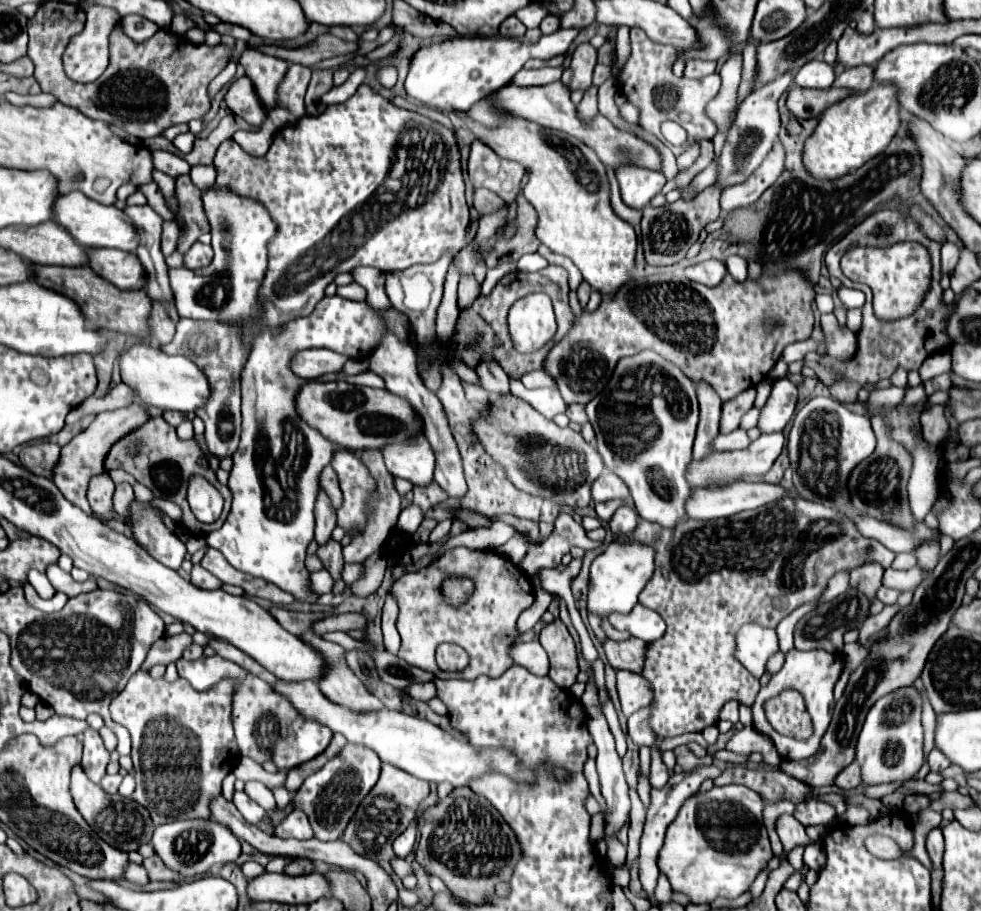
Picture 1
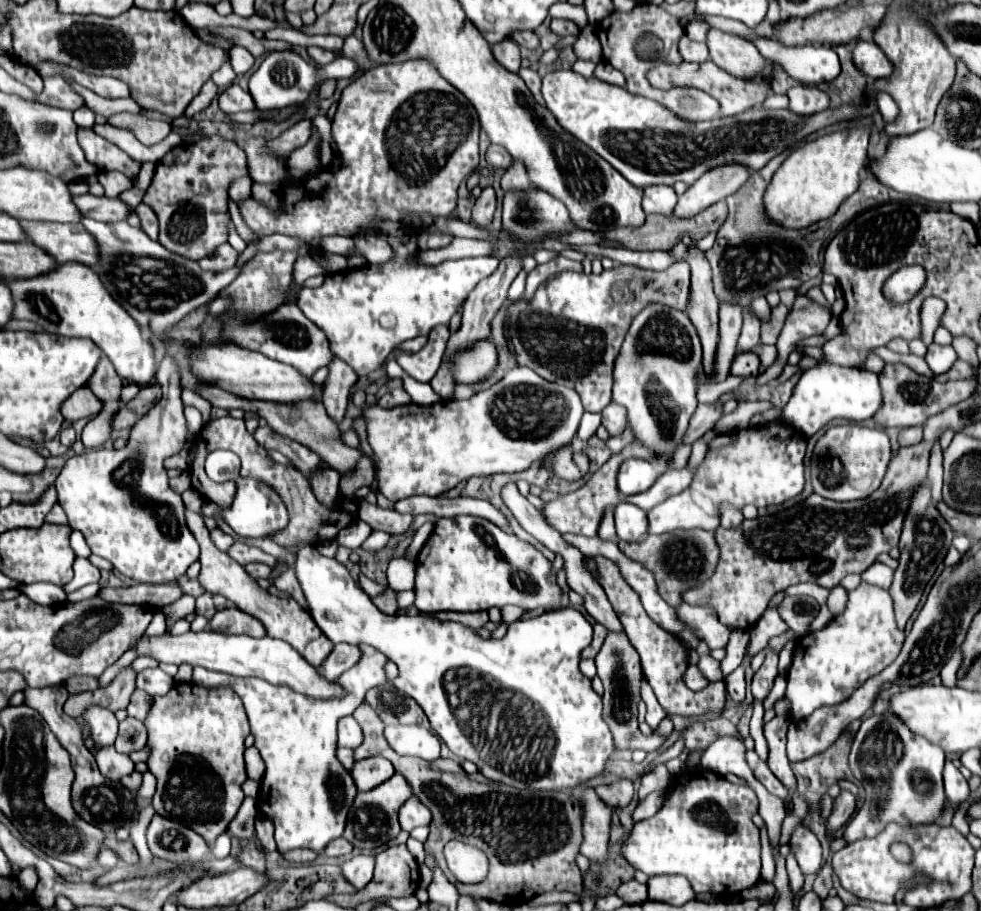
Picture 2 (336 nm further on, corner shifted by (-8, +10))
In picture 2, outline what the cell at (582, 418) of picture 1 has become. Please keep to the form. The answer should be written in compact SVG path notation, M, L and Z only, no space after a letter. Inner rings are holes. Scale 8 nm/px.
M612 401L602 409L602 425L610 435L620 435L626 429L626 409Z

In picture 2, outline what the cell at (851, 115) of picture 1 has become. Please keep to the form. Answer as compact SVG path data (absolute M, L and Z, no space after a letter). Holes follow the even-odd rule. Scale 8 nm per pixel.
M848 129L798 145L774 173L770 187L766 187L764 207L770 223L810 227L810 223L832 217L840 203L860 185L860 171L868 161L868 133L868 129Z

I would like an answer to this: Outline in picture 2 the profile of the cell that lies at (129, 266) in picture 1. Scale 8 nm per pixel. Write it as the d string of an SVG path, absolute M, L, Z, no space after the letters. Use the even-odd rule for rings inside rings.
M22 221L26 239L54 255L56 263L76 261L84 265L98 263L98 245L82 223L42 223Z

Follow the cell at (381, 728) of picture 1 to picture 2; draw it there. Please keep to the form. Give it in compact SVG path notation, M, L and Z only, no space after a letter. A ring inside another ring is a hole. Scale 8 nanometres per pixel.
M204 629L200 633L188 631L178 637L166 635L166 633L160 637L142 635L134 639L130 649L136 651L138 657L154 657L160 663L174 663L174 665L190 663L190 665L200 665L210 671L222 671L236 677L260 677L270 683L286 683L294 691L314 699L334 699L334 697L346 695L336 683L330 683L328 679L320 677L316 669L310 667L310 663L306 663L306 659L302 659L302 655L298 655L298 651L294 651L288 643L280 639L270 639L268 635L262 639L254 639L246 635L222 635L210 629Z

